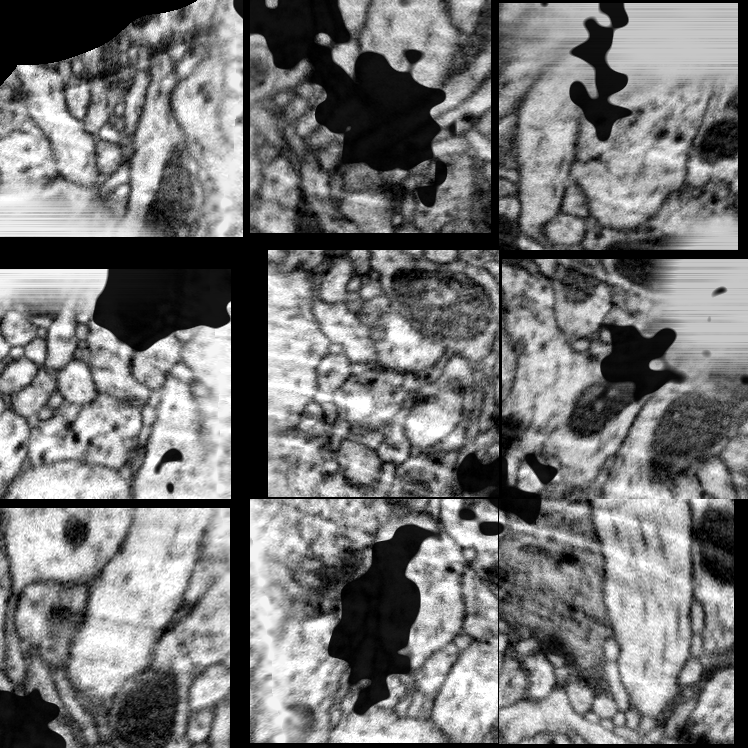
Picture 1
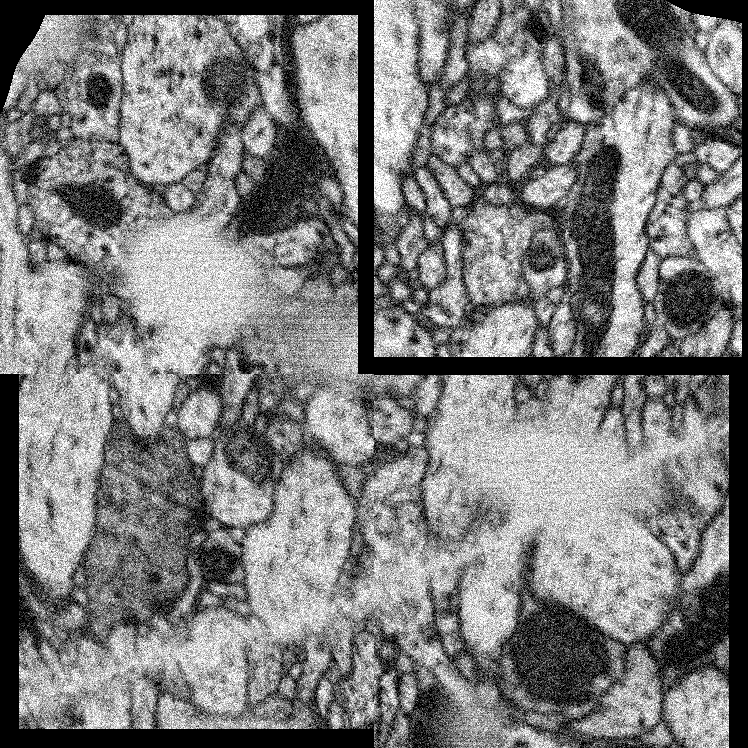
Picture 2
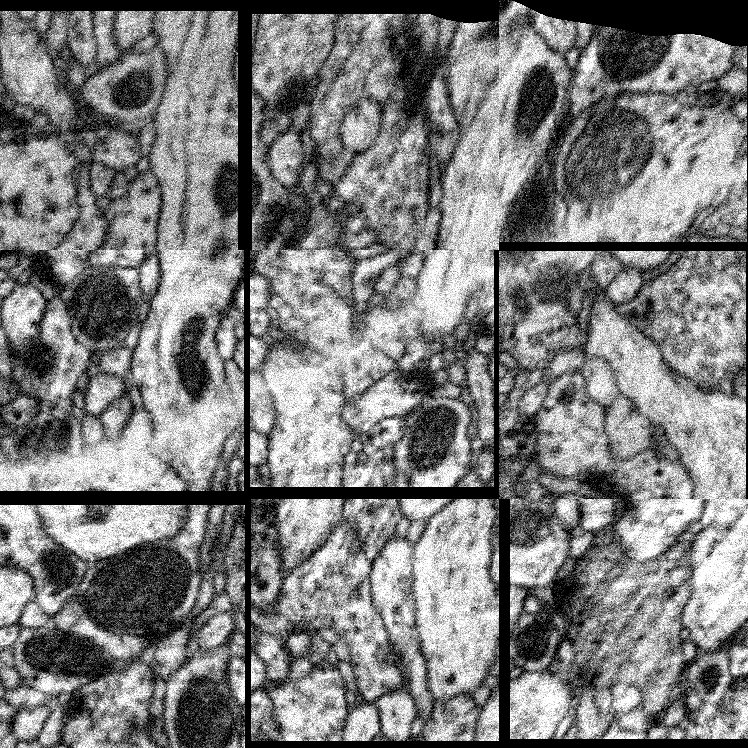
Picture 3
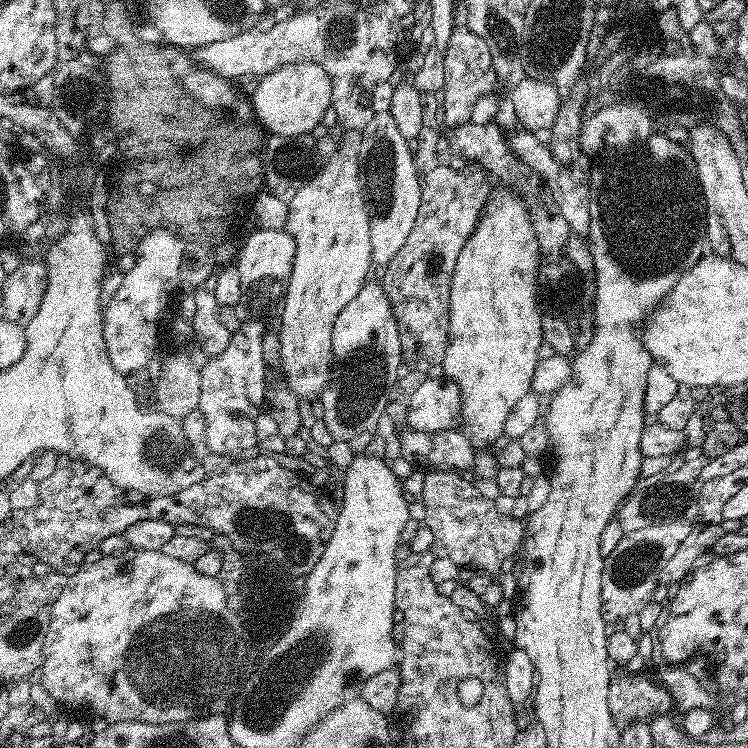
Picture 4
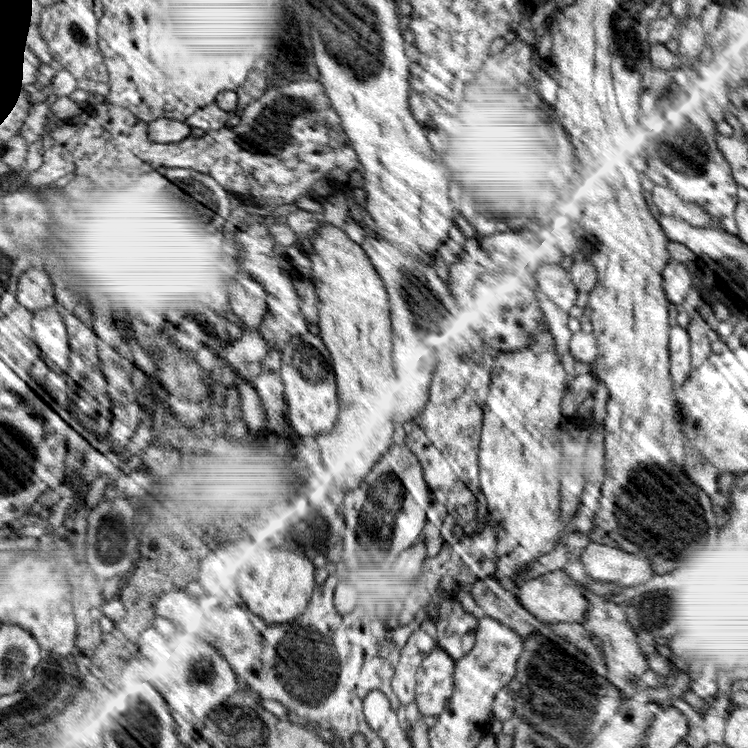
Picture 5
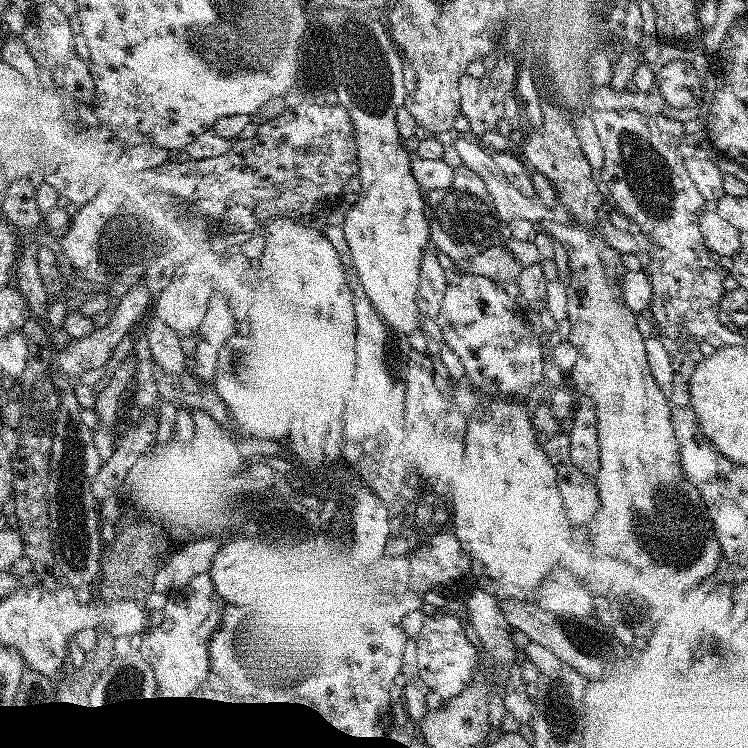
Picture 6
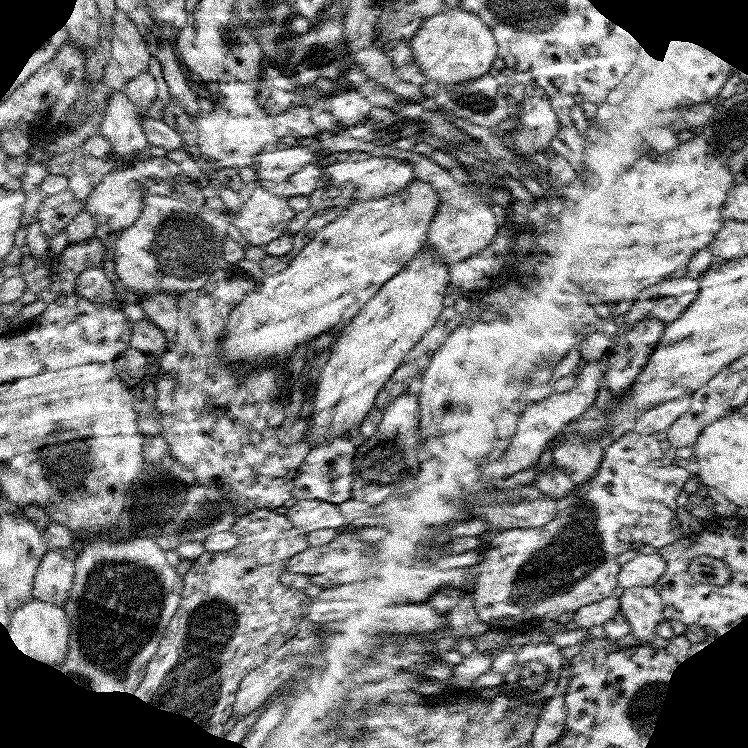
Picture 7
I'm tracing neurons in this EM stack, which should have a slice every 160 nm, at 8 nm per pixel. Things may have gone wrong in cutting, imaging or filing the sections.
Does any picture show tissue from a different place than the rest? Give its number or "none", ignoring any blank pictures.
none

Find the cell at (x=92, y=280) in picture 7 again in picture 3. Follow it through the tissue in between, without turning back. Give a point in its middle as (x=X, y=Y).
(x=627, y=285)

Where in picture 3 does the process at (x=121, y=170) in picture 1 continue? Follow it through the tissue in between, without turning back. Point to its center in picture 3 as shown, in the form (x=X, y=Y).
(x=62, y=258)

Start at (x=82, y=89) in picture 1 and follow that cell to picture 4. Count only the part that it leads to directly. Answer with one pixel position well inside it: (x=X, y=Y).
(x=621, y=648)

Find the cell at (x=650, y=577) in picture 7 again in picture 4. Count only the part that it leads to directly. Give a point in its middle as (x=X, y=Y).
(x=716, y=491)

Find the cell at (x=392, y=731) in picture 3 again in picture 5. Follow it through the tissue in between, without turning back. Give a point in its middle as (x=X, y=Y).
(x=407, y=565)

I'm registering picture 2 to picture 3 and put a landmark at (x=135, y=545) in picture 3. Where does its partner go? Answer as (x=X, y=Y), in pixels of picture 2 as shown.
(x=585, y=604)

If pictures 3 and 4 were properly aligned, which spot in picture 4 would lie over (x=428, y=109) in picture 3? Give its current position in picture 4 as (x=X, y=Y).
(x=404, y=706)

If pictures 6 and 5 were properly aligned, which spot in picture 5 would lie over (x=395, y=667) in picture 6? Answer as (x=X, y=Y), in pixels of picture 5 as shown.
(x=400, y=692)

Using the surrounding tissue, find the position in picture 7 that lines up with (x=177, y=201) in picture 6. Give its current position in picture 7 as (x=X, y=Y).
(x=172, y=276)

